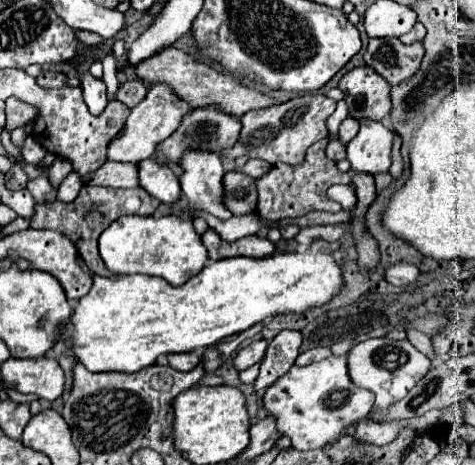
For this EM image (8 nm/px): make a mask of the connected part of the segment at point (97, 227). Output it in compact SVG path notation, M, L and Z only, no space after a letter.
M83 186L79 196L75 198L75 202L65 204L65 202L49 202L49 204L35 204L35 214L31 220L31 228L51 228L51 230L59 230L61 234L67 234L69 238L73 238L73 244L79 248L79 256L83 258L83 262L89 266L89 270L97 276L113 276L113 272L109 272L99 256L97 250L97 238L101 236L101 232L111 226L117 218L127 216L127 214L139 214L139 216L151 216L157 210L159 202L145 194L145 190L141 188L131 188L131 190L123 190L123 188L97 188L97 186Z

